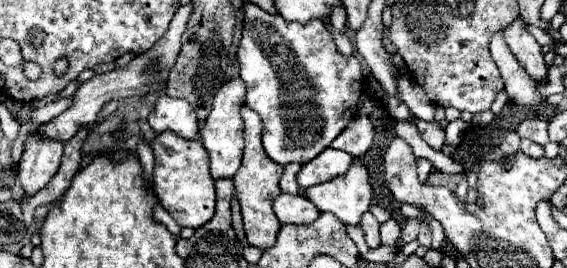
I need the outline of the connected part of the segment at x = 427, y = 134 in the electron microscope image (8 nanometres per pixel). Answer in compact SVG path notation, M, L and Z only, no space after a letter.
M417 120L417 130L421 134L421 138L435 150L441 150L443 140L445 140L445 130L437 124L437 122L425 122L425 120Z

